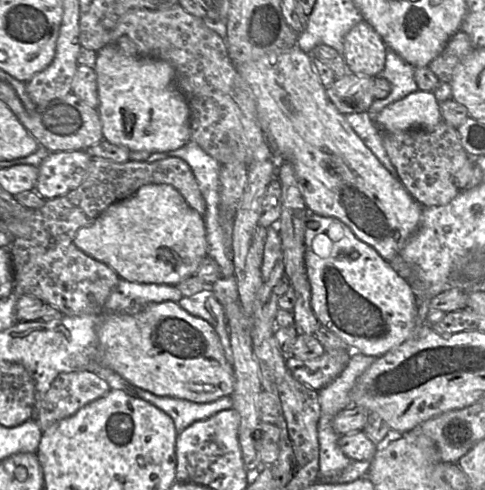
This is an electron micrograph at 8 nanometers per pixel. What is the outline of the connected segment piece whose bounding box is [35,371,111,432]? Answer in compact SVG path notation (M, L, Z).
M61 373L52 382L42 401L38 402L35 419L44 432L110 391L107 382L94 373Z

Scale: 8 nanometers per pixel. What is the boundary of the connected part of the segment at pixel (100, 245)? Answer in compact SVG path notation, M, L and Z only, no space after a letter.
M169 184L144 185L139 188L132 196L113 203L106 210L104 210L92 224L79 229L72 243L88 256L112 268L121 279L136 283L165 284L172 286L176 286L183 280L194 276L202 260L207 257L208 251L206 224L203 216L197 213L191 206L189 206L182 195L172 185Z

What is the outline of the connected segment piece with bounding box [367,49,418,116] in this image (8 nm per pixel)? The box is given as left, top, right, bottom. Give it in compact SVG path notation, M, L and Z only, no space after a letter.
M387 49L385 67L380 76L390 83L391 90L387 97L373 101L367 111L371 116L375 116L387 105L418 90L414 79L414 67L391 49Z

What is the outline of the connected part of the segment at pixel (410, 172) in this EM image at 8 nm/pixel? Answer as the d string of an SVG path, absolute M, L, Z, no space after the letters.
M442 120L431 130L382 132L382 143L396 168L397 177L421 206L445 205L460 192L454 183L454 176L469 156L461 144L457 128Z

